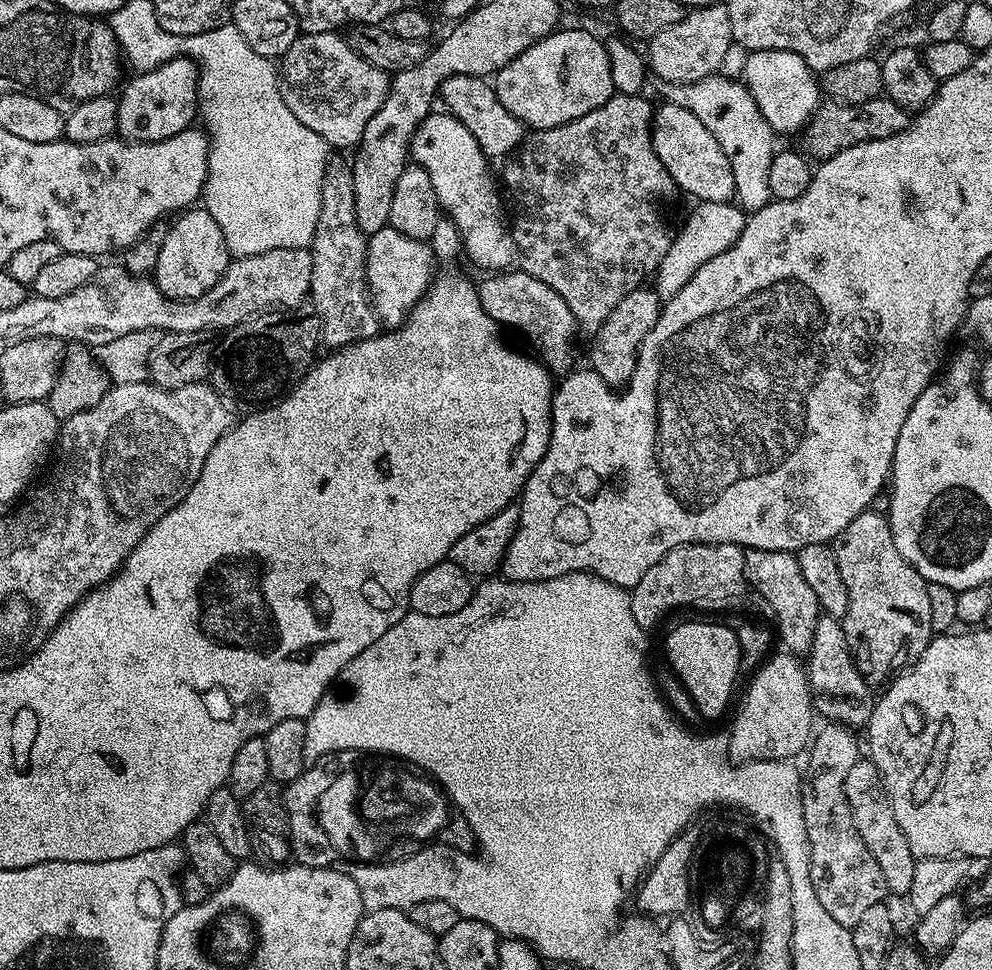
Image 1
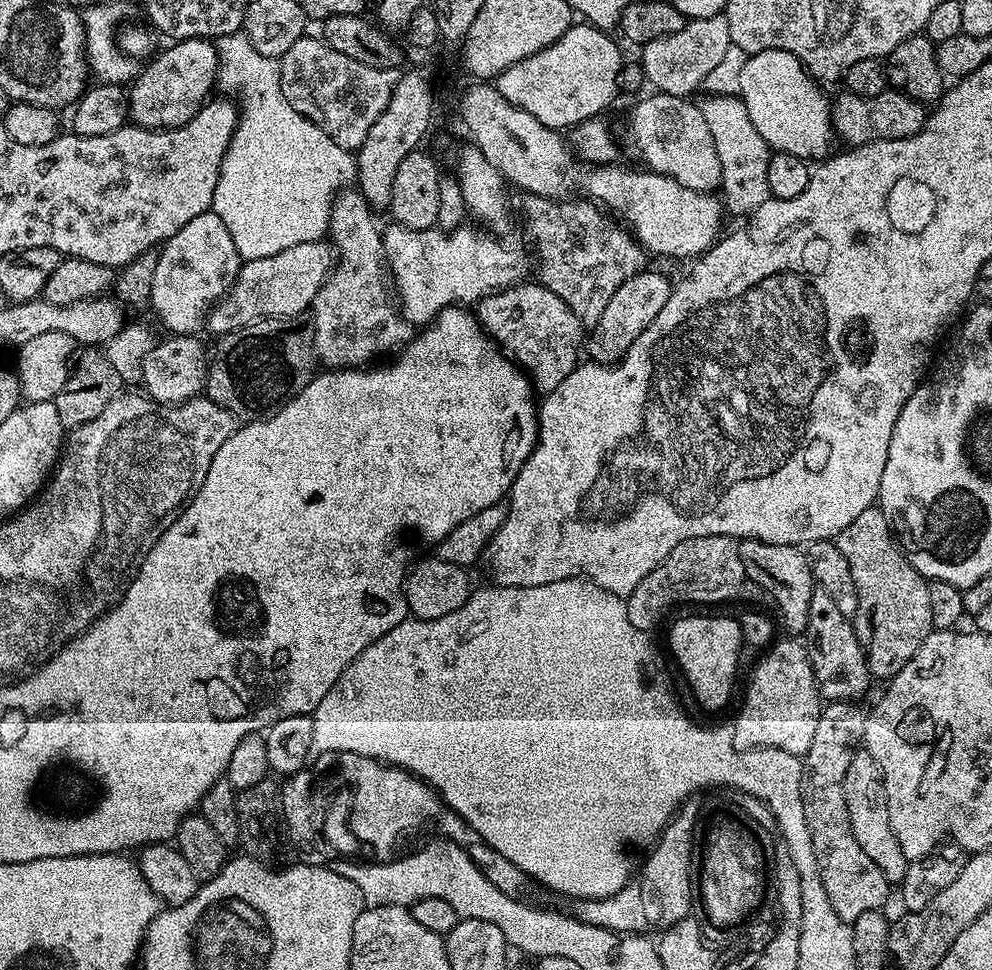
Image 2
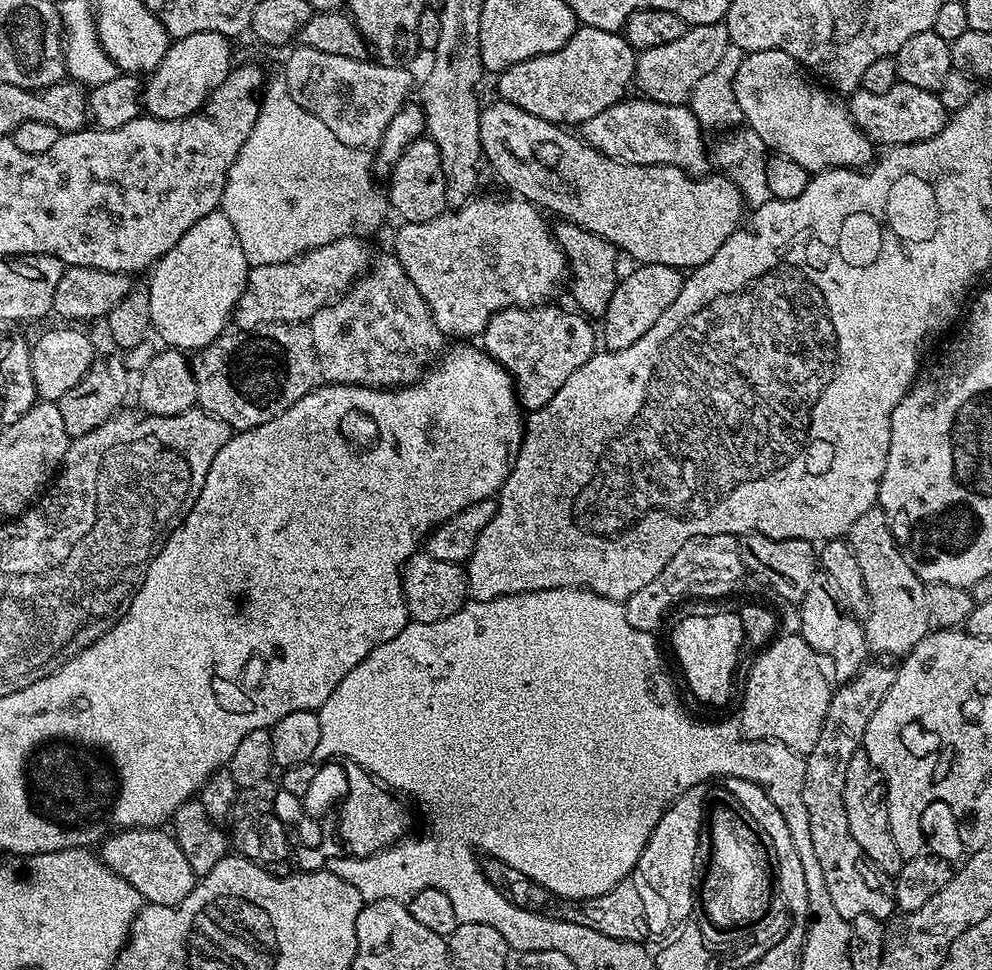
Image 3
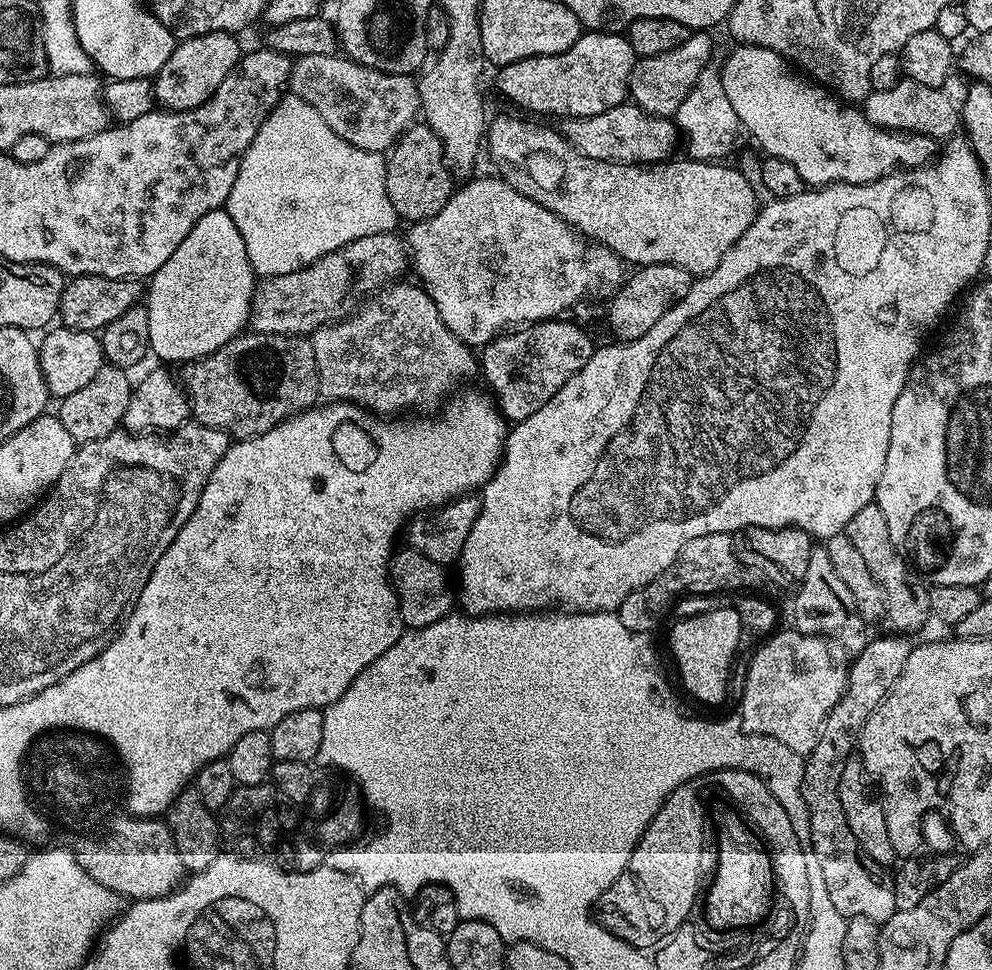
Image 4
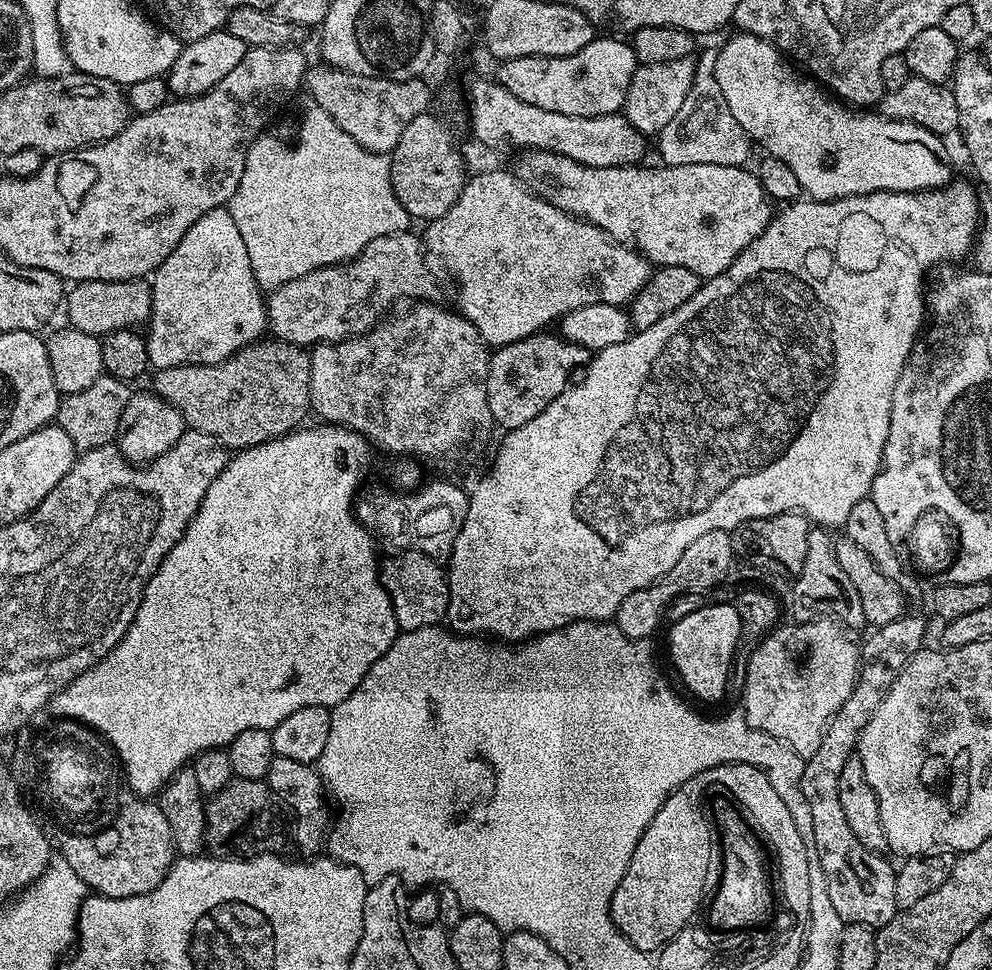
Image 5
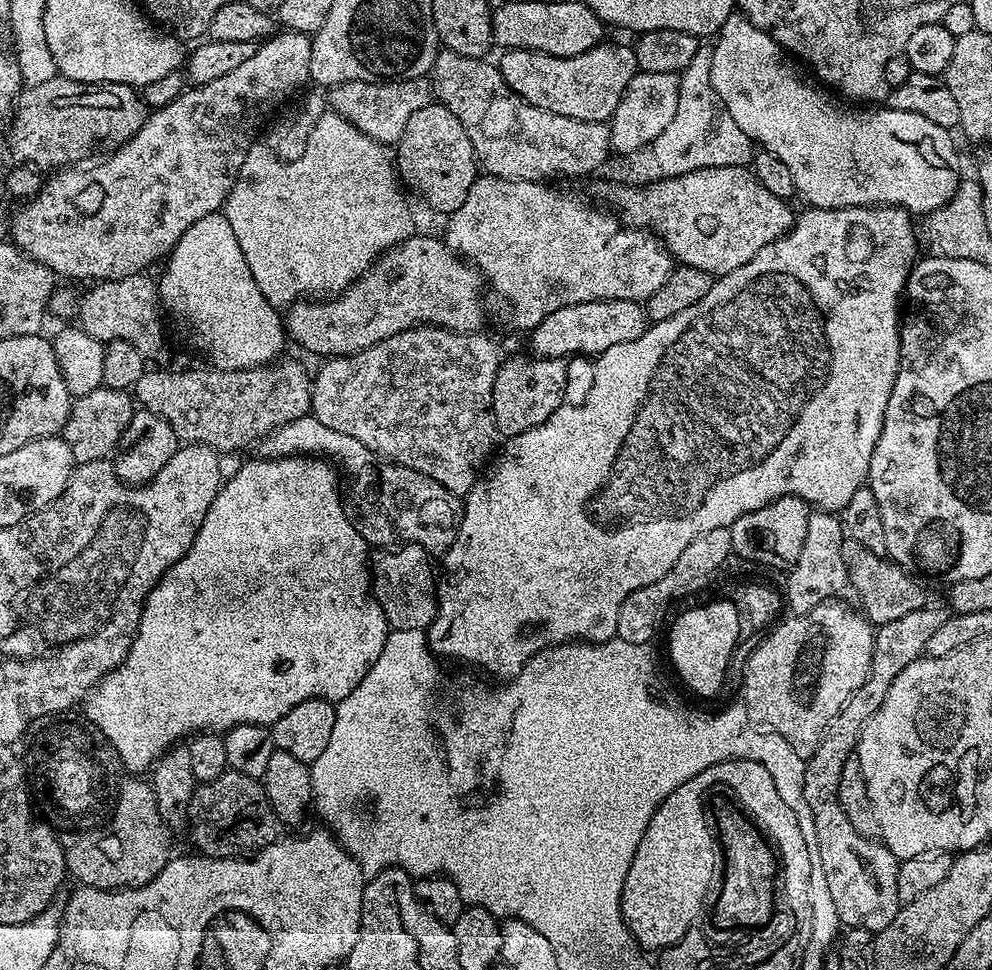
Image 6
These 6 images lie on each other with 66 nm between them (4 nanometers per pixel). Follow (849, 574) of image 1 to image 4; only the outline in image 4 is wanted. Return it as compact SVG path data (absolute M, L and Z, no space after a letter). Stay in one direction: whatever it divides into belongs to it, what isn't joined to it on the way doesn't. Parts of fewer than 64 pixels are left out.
M875 502L862 506L854 518L850 518L846 534L854 547L860 551L862 558L866 558L866 566L870 566L870 574L884 591L886 605L886 624L896 634L913 634L924 623L929 623L928 588L925 581L905 562L900 551L890 542L890 526L886 526L886 514Z

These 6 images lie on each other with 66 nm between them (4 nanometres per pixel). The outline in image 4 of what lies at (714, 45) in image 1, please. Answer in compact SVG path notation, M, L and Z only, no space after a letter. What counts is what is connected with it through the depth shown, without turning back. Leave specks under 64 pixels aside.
M696 30L675 50L668 50L666 54L639 57L628 79L631 103L637 104L649 116L675 117L676 111L698 82L704 68L714 60L712 40L708 36L711 35L707 31Z

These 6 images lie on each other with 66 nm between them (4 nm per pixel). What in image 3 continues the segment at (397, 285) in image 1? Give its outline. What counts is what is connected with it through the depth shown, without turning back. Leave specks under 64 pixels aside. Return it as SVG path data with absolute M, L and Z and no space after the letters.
M477 195L467 204L430 222L401 223L396 232L397 262L404 267L410 282L418 286L418 294L428 304L434 322L440 331L454 335L454 338L476 338L484 331L495 312L503 308L527 308L543 304L566 280L564 251L550 231L550 224L544 221L545 213L528 200L508 198L499 200L496 196Z

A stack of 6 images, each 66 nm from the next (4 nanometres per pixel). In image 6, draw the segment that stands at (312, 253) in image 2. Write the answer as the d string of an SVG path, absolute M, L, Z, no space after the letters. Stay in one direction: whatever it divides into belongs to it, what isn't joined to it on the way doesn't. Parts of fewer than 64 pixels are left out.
M414 234L404 243L388 249L343 292L331 298L304 298L291 305L286 312L286 332L291 343L293 340L301 344L319 358L349 356L417 324L435 324L437 328L449 328L452 332L479 332L485 327L484 288L486 292L480 269L456 255L443 239Z

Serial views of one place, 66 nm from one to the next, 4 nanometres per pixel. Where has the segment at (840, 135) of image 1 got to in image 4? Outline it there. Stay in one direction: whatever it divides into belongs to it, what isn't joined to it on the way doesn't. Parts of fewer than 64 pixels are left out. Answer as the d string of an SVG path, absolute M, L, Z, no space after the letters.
M901 78L897 84L890 86L890 90L869 92L862 101L862 115L867 123L885 132L913 132L922 138L944 142L955 137L956 127L958 130L962 124L957 101L952 101L946 93L944 88L922 86L922 82Z

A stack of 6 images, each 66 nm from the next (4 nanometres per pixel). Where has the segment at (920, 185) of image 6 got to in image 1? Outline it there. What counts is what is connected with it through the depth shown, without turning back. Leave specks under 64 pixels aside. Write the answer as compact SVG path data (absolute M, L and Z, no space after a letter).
M754 52L744 64L742 81L759 104L762 116L776 134L797 133L813 111L812 80L804 60L793 52Z

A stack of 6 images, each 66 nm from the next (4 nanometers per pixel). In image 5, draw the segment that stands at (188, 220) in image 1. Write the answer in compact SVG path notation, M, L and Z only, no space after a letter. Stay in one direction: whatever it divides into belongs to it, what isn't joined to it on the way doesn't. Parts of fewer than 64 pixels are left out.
M227 207L202 214L202 218L186 230L182 242L170 250L170 258L166 258L166 262L152 273L150 287L152 319L146 325L146 343L148 362L153 369L183 364L221 364L265 335L268 326L266 296L254 278L250 254L246 254L246 242L242 242L242 234Z

